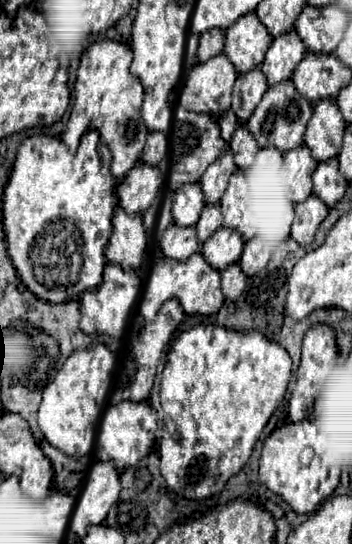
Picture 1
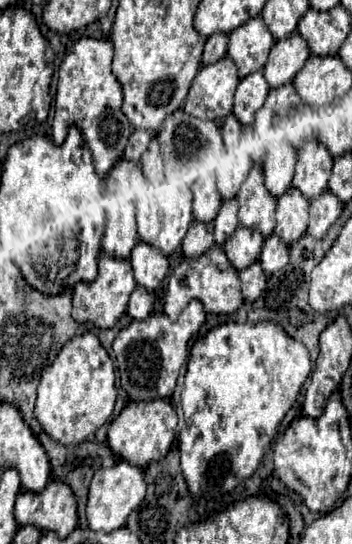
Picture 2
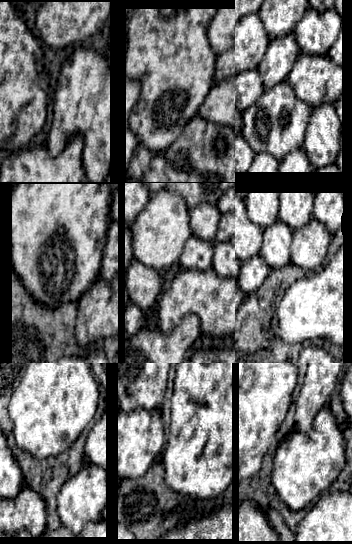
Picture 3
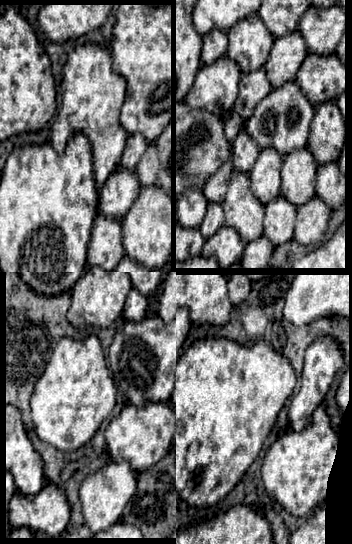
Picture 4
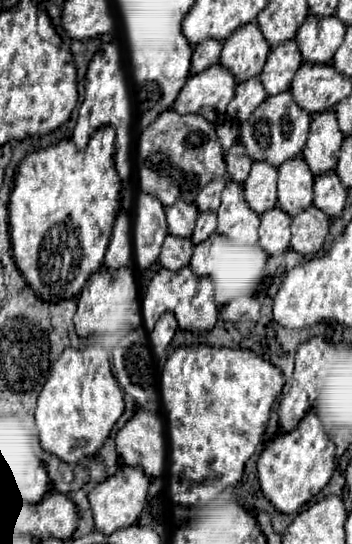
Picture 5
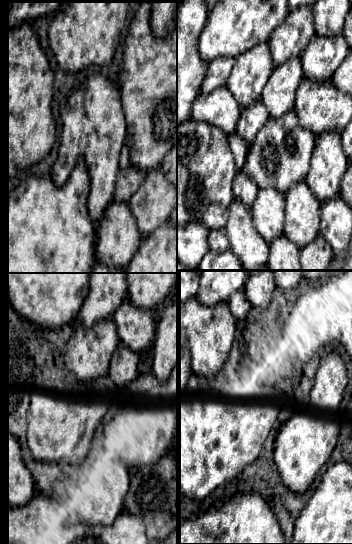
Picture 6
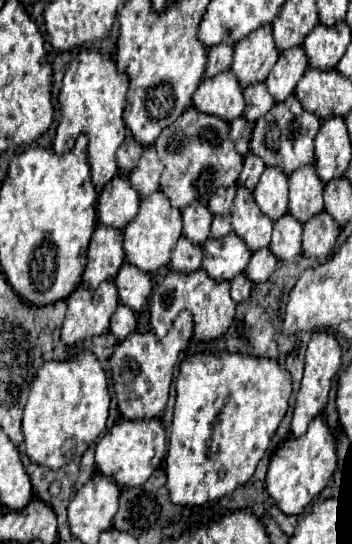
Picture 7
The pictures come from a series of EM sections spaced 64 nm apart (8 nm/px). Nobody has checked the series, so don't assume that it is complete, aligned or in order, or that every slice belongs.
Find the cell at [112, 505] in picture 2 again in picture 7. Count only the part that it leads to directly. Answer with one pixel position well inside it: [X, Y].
[91, 511]

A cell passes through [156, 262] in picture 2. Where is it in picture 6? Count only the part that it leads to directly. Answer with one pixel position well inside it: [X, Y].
[136, 328]

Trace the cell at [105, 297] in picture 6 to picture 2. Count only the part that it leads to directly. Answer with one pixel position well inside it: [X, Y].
[120, 237]

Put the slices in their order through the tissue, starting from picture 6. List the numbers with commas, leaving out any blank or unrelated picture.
6, 7, 3, 5, 4, 1, 2

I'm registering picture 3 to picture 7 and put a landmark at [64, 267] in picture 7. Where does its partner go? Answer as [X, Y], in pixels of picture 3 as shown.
[75, 269]

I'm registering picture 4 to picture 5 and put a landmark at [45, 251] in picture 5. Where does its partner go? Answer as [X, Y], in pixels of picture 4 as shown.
[26, 258]

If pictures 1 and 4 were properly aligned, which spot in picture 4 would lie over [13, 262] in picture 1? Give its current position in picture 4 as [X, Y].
[1, 265]

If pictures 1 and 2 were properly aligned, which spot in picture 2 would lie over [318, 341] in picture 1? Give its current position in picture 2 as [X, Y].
[333, 341]

